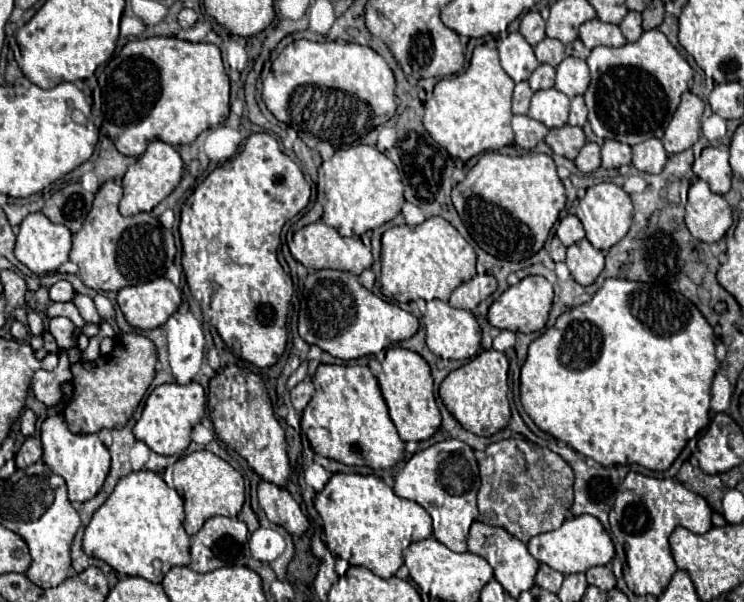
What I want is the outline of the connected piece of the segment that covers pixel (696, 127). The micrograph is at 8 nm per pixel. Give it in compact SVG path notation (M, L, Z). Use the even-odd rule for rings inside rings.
M685 92L663 136L663 146L667 154L683 152L697 142L701 132L701 114L703 114L703 100L691 92Z

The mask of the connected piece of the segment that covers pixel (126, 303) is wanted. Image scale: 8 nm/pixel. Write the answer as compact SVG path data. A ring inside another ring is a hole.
M157 278L153 282L121 288L117 292L117 304L133 328L153 330L163 326L181 306L181 294L171 280Z

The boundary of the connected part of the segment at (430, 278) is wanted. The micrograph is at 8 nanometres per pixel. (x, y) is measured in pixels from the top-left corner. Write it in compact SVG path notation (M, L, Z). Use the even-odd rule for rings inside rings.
M433 216L417 226L395 226L383 232L383 250L381 250L381 292L385 298L393 302L415 302L419 298L423 300L449 300L451 292L461 286L463 282L471 280L475 276L475 250L471 244L445 220L439 216Z

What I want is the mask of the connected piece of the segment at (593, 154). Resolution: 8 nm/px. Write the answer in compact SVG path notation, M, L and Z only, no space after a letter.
M587 142L581 152L575 158L575 166L583 172L589 174L601 166L601 148L595 142Z

